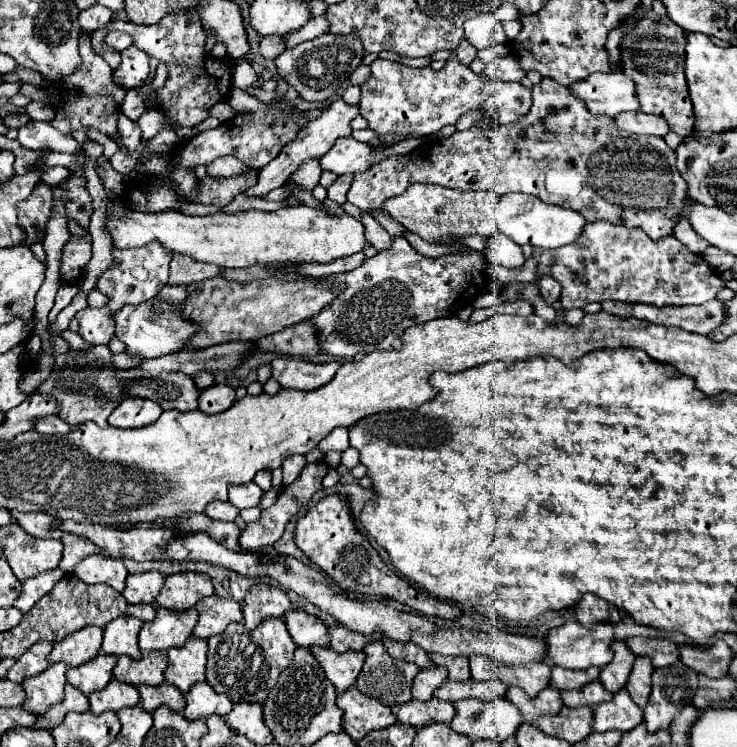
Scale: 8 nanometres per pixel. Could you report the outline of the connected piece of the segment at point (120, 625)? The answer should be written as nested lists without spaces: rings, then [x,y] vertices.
[[[119,616],[111,624],[105,626],[103,634],[103,652],[113,654],[113,656],[131,656],[133,660],[141,658],[139,646],[137,646],[137,636],[141,630],[143,622],[133,616]]]

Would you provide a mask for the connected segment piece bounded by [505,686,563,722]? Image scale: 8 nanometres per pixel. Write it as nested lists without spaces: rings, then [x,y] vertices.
[[[551,686],[545,688],[543,692],[539,692],[539,696],[535,696],[535,698],[527,696],[521,688],[509,688],[505,698],[519,708],[519,712],[523,714],[523,720],[527,720],[527,722],[535,722],[537,718],[543,718],[543,716],[553,716],[563,706],[563,702],[559,698],[559,690],[555,690]]]

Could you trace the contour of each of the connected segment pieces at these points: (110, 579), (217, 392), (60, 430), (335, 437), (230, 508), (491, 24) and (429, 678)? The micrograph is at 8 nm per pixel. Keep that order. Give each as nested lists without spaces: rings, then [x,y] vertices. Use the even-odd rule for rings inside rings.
[[[91,554],[83,558],[75,566],[75,576],[87,584],[107,584],[117,592],[123,592],[127,568],[121,560],[105,560],[99,554]]]
[[[213,384],[211,388],[201,390],[199,410],[205,414],[219,414],[231,408],[235,402],[235,390],[227,384]]]
[[[47,416],[47,418],[37,420],[35,430],[37,430],[39,434],[67,434],[67,432],[73,432],[75,426],[67,424],[67,422],[61,420],[59,416]]]
[[[335,428],[327,438],[323,438],[317,446],[319,450],[323,452],[329,452],[329,450],[339,450],[339,452],[345,452],[349,448],[349,434],[347,434],[347,428]]]
[[[219,502],[219,508],[205,508],[205,514],[213,520],[233,522],[239,516],[239,510],[231,502]]]
[[[479,14],[465,22],[465,38],[477,48],[489,48],[495,44],[507,44],[509,38],[503,30],[503,24],[497,20],[497,16],[491,14]]]
[[[443,666],[423,668],[413,680],[413,698],[415,700],[431,700],[433,690],[439,688],[445,678],[447,678],[447,668],[443,668]]]

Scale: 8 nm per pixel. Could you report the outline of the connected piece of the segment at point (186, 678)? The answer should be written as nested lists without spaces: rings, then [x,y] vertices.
[[[189,638],[185,646],[167,650],[167,670],[165,682],[179,688],[183,694],[197,682],[205,682],[205,664],[207,664],[207,642],[199,638]]]

